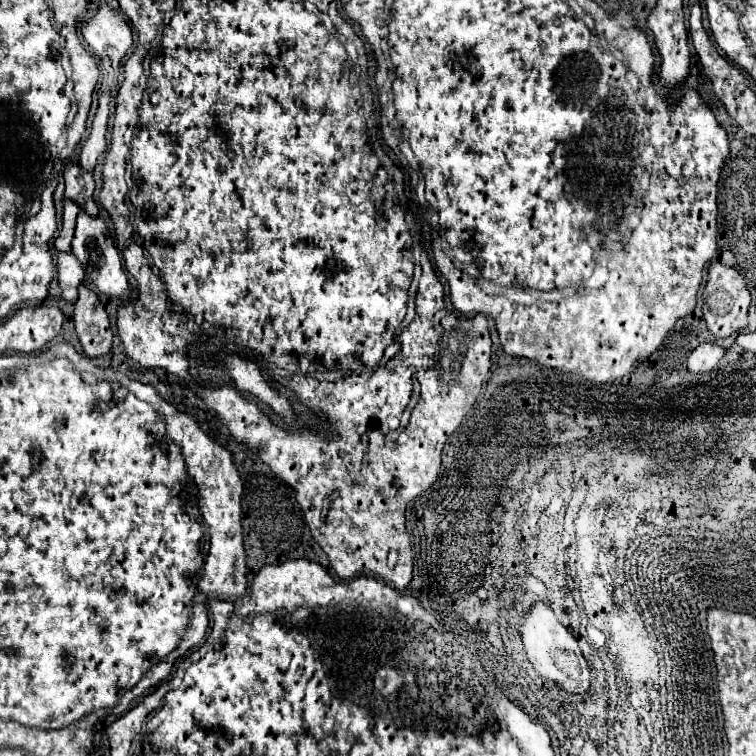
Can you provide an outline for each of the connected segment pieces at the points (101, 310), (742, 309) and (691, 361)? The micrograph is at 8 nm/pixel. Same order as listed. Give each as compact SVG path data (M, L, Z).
M81 286L79 298L75 302L75 314L73 314L75 330L79 336L79 342L83 346L83 352L91 358L105 356L111 350L111 326L105 312L105 306L99 302L97 294L91 288Z
M713 262L709 266L709 280L703 288L703 302L703 318L707 322L707 328L717 338L729 338L747 326L747 308L751 302L751 294L747 290L745 278L735 268L721 262Z
M703 342L699 344L691 356L687 358L687 368L691 374L701 374L701 372L709 372L711 368L717 366L717 362L723 358L725 350L719 344L713 342Z

